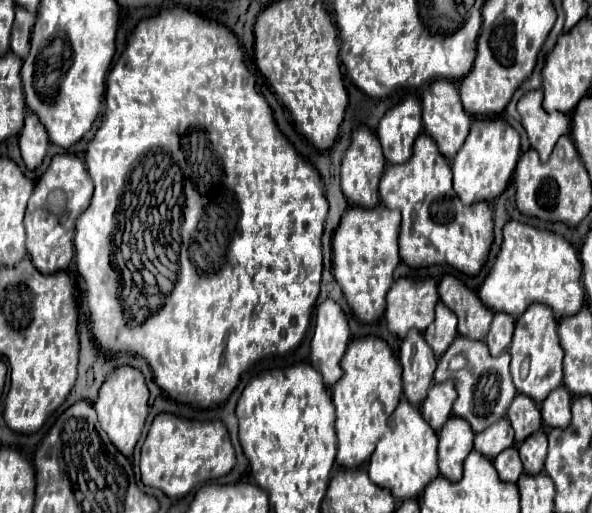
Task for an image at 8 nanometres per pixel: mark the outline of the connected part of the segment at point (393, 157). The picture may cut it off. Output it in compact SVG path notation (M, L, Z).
M407 94L399 104L389 108L377 126L379 142L389 164L407 162L415 138L421 134L421 104L415 96Z

